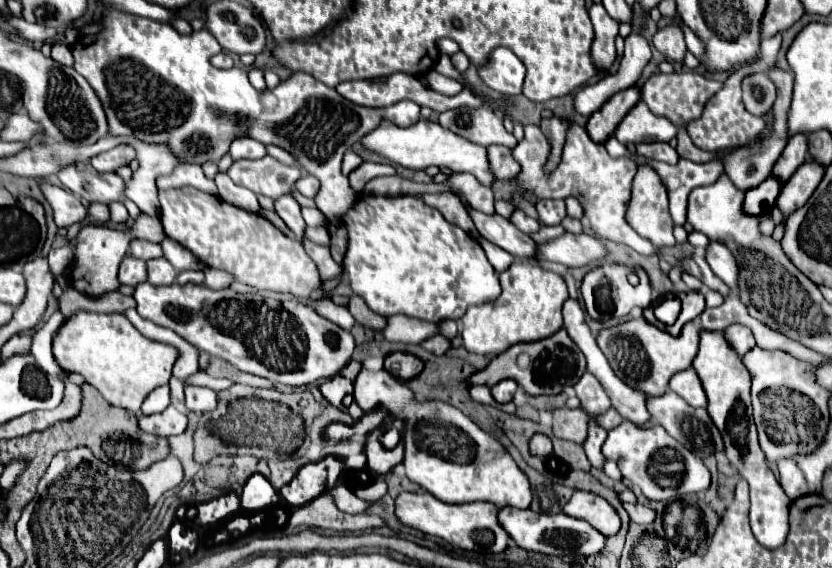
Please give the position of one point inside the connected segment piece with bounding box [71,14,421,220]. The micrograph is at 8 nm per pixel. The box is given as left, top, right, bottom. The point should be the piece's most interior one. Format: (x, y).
(153, 84)

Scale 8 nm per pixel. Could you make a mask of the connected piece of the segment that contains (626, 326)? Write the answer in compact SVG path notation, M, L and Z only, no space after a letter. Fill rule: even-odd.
M639 316L619 326L599 330L597 344L609 360L611 368L617 372L617 376L621 376L621 380L625 380L625 384L639 388L645 394L661 396L661 392L667 390L669 378L679 370L689 368L693 358L697 356L699 326L695 322L687 322L679 336L671 336L669 332L649 324L643 316Z

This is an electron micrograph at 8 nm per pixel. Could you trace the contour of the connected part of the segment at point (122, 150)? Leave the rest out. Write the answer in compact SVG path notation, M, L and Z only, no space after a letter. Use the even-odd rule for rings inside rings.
M121 144L121 146L117 146L117 148L109 150L109 152L103 152L103 154L93 156L93 158L91 158L91 164L93 164L93 168L97 168L99 172L115 172L115 168L129 164L133 158L135 158L133 148Z

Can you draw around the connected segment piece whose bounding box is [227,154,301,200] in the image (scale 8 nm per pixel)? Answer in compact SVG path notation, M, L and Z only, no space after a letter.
M269 154L259 160L235 160L227 174L235 184L273 200L279 198L279 188L291 188L301 176L297 166L279 166L279 160Z

